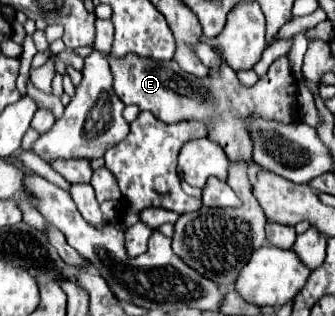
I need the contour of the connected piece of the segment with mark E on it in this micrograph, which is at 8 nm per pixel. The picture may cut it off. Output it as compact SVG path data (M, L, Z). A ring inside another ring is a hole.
M109 54L109 66L111 66L111 72L113 72L113 90L115 94L121 98L123 104L135 104L139 106L141 110L149 110L151 114L155 114L159 120L163 122L181 122L181 120L201 120L207 124L207 136L215 138L217 144L221 148L225 148L229 160L245 160L247 164L253 164L251 160L251 140L249 140L249 130L245 128L245 122L243 118L247 118L249 114L257 114L257 116L263 116L263 118L277 118L279 122L285 122L285 124L291 124L295 120L295 108L297 108L295 78L289 70L289 64L287 64L287 56L281 56L277 58L267 76L261 76L259 82L252 88L246 88L242 84L239 84L235 72L221 60L221 68L217 72L211 72L211 76L207 80L201 80L201 78L195 78L195 76L189 76L187 72L183 72L179 68L179 64L175 64L175 60L167 60L167 62L155 62L155 60L147 60L147 58L141 58L141 56L135 56L135 54L127 54L123 58L115 58Z

